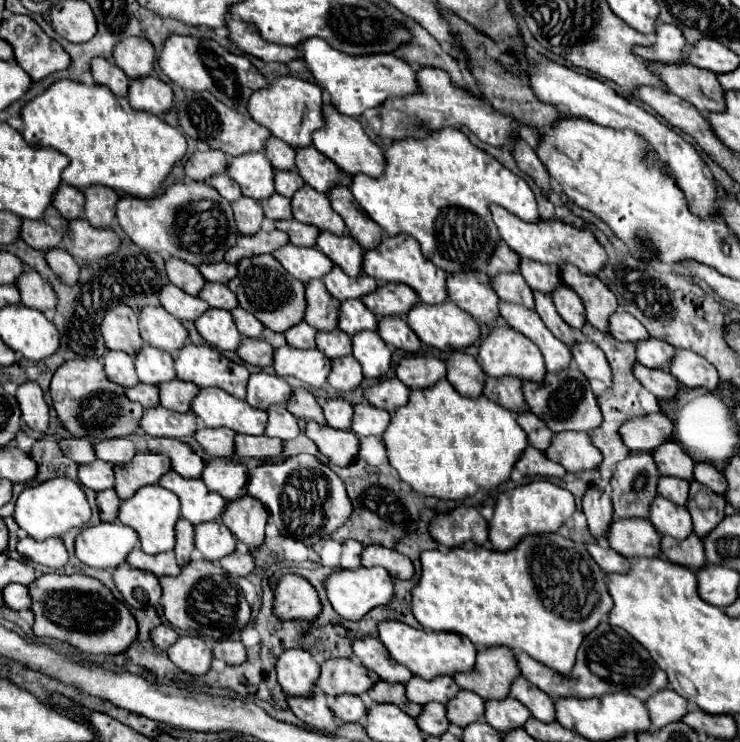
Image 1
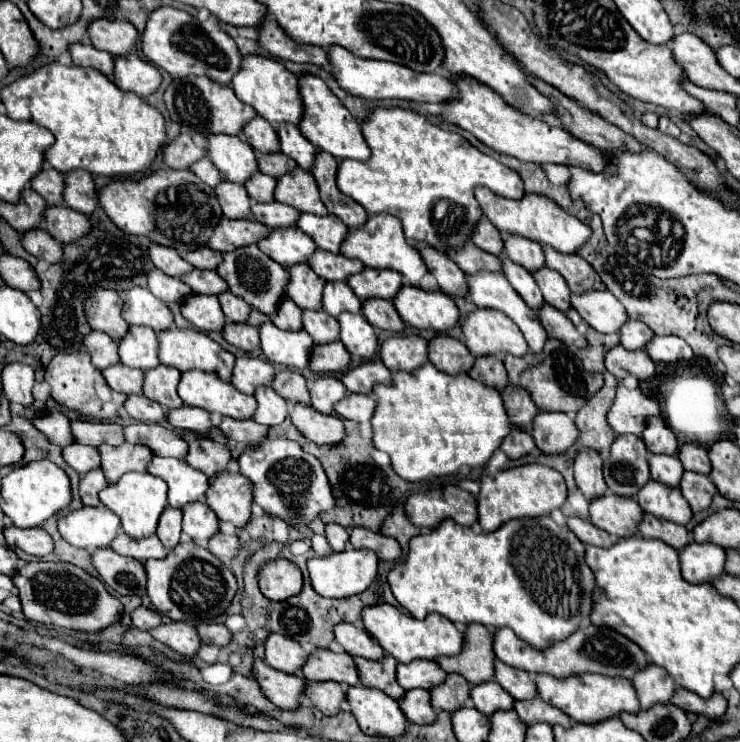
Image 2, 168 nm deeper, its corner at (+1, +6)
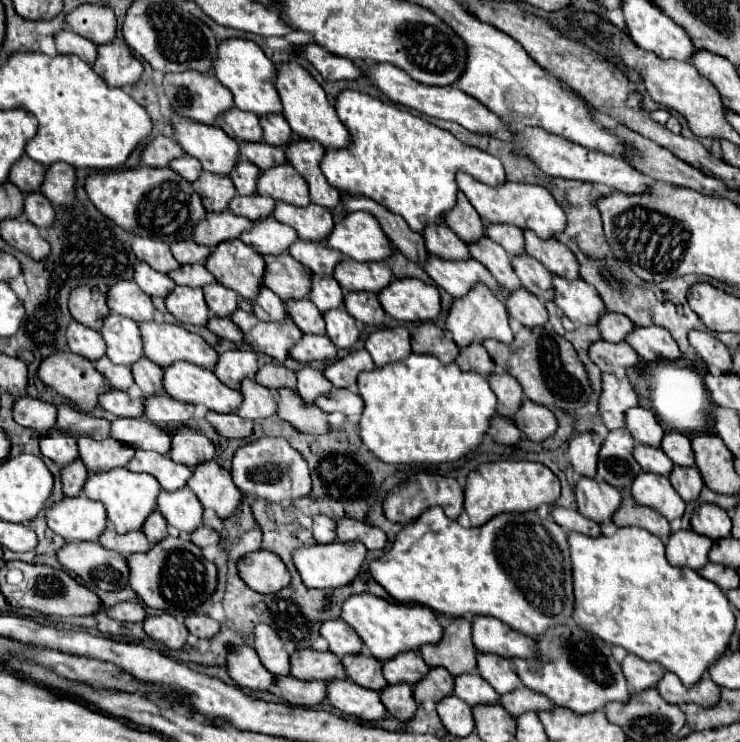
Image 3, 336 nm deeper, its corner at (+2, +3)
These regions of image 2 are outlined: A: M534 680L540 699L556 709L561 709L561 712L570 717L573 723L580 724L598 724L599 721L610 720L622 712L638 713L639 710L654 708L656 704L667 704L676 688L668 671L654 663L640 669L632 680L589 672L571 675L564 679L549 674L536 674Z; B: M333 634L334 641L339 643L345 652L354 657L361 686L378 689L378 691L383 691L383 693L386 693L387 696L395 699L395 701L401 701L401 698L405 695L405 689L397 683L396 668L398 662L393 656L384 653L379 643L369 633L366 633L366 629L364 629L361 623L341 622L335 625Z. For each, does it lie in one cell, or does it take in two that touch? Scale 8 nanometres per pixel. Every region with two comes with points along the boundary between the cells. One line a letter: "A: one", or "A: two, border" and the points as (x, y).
A: two, border (632, 680), (632, 687), (636, 692), (640, 709)
B: two, border (385, 653), (381, 659), (376, 660), (363, 656), (356, 656), (354, 658)

